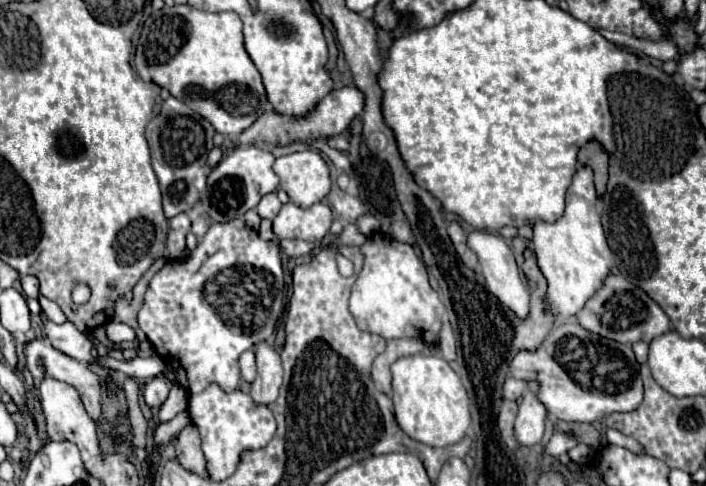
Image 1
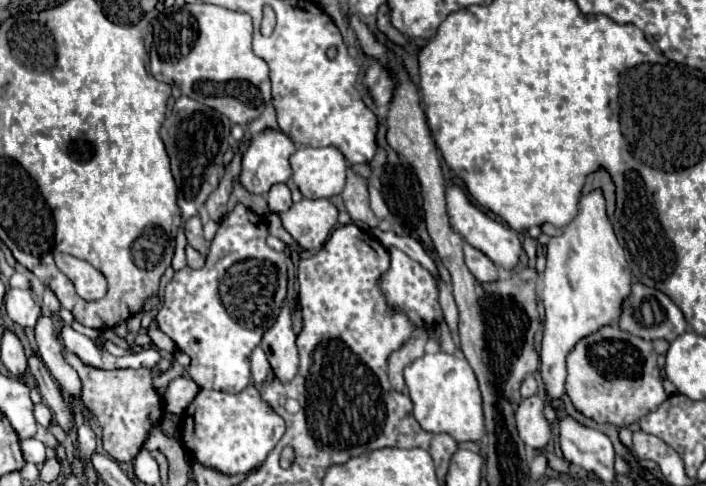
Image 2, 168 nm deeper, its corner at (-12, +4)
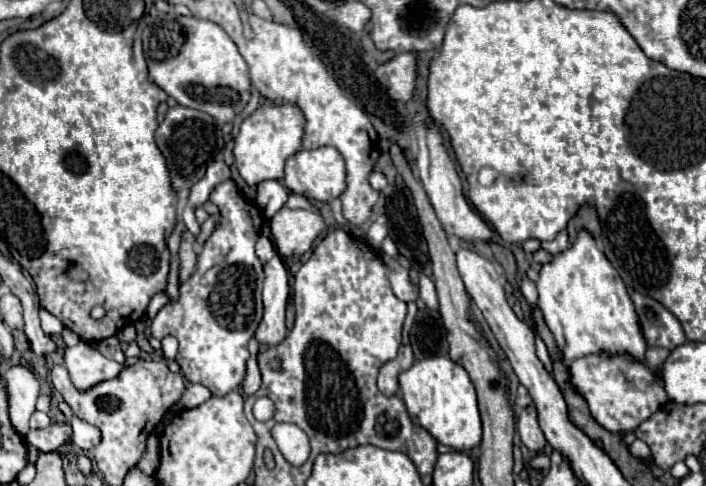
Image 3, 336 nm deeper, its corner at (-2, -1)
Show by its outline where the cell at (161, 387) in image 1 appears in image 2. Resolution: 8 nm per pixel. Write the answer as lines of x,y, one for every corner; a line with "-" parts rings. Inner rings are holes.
186,376
174,378
166,388
164,408
174,414
184,414
186,406
196,398
198,392
200,388
196,382
192,382
192,378
186,378

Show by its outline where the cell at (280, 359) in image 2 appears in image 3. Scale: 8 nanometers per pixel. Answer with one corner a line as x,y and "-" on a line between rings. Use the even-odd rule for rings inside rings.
278,255
264,263
264,317
256,329
262,345
278,345
286,337
285,315
288,301
288,271

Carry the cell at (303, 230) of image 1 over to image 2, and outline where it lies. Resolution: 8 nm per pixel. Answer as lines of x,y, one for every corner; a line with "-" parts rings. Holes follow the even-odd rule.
306,200
280,214
282,226
306,250
320,250
338,224
338,210
330,200

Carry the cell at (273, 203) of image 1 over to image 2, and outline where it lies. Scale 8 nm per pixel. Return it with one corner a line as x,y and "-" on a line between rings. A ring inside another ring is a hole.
276,184
272,186
272,190
268,192
268,206
272,212
280,214
280,212
286,212
290,206
292,206
292,198
290,198
290,190
286,184

